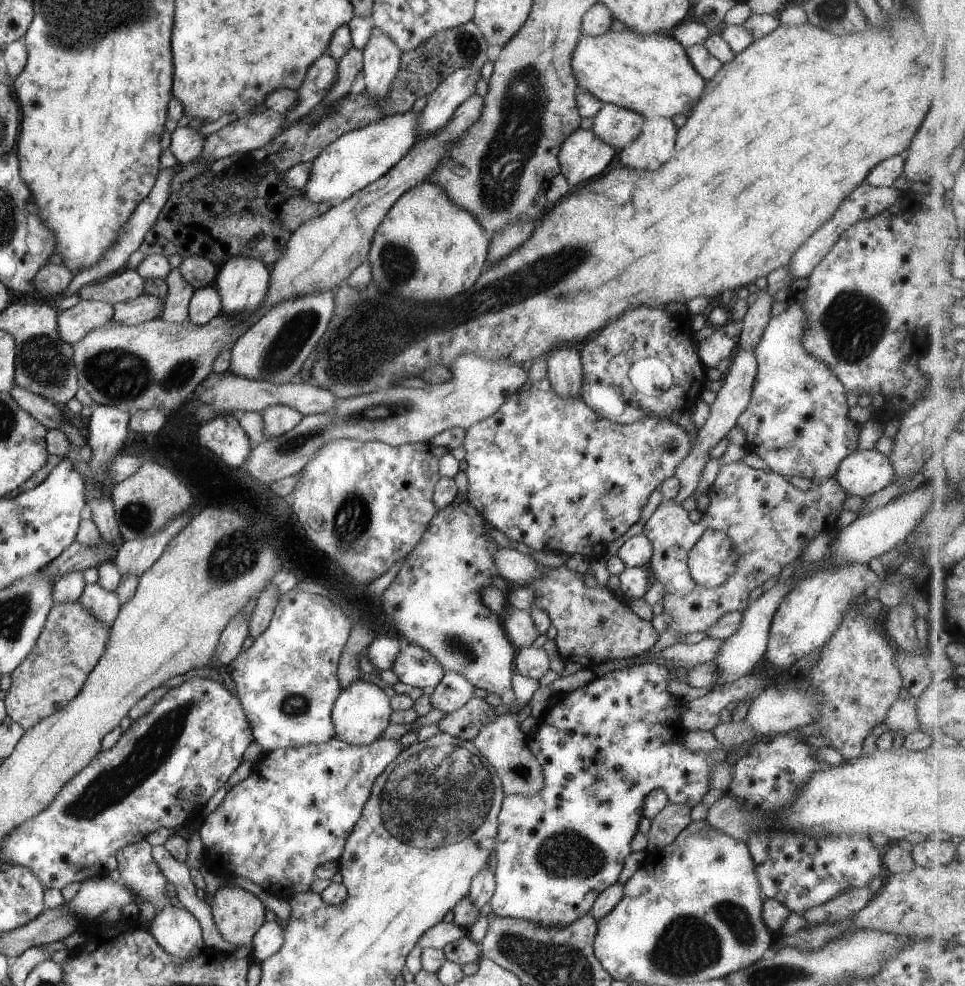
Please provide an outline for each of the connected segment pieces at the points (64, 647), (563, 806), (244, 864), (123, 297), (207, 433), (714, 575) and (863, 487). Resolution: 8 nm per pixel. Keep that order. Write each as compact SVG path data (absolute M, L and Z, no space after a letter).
M77 601L53 603L43 628L27 656L10 672L11 685L3 699L6 714L24 729L37 725L42 718L63 708L80 690L97 659L106 648L110 628L91 616Z
M646 663L625 667L624 669L615 669L607 672L601 677L595 676L591 682L580 686L568 692L567 694L557 693L549 700L547 712L537 719L536 731L525 735L526 745L532 756L541 765L543 782L542 787L537 794L529 795L504 795L500 811L498 812L498 833L495 836L495 844L492 855L492 865L494 869L494 891L489 901L490 912L497 917L518 918L534 922L538 925L550 927L555 925L565 926L573 922L576 918L587 914L594 898L607 885L613 884L617 880L617 875L623 868L623 860L631 853L629 842L637 832L637 824L641 820L641 807L643 799L654 788L664 789L669 803L675 803L683 807L693 808L701 802L703 795L708 791L711 771L724 760L725 753L721 749L713 749L706 753L687 750L682 745L682 738L686 730L682 727L679 718L679 712L683 707L683 700L667 691L667 682L669 678L676 677L674 668L667 668L665 665Z
M331 737L321 745L303 745L291 749L275 749L266 753L259 761L252 765L251 772L238 783L235 783L227 792L221 803L202 819L199 825L199 836L202 842L202 862L207 867L214 871L215 874L221 877L228 876L240 876L241 878L247 878L260 886L262 890L273 898L279 900L289 900L294 894L305 892L308 889L309 883L313 882L313 870L319 866L319 864L325 861L337 861L341 856L346 838L353 830L355 822L361 814L363 805L369 798L370 788L372 782L379 776L379 773L385 768L386 764L391 762L392 758L395 758L399 751L403 747L397 744L397 739L390 740L377 740L370 742L368 745L359 748L357 745L350 745L341 739Z
M127 268L113 278L107 278L103 283L83 285L75 294L80 300L103 301L114 305L142 295L143 281L136 269Z
M232 413L201 421L196 434L202 447L209 449L231 468L244 464L252 449L249 437Z
M707 529L687 553L688 573L695 584L710 589L724 583L736 570L738 554L721 531Z
M873 448L846 454L833 477L845 494L864 499L890 484L893 475L888 456Z

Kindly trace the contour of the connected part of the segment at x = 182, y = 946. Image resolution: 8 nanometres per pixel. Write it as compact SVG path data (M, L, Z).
M161 908L151 920L148 931L167 954L181 960L206 950L199 922L188 909Z

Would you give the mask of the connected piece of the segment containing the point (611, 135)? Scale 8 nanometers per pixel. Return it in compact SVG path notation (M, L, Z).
M603 103L599 112L593 117L590 129L609 146L622 149L631 142L631 138L637 138L644 120L645 118L635 111Z

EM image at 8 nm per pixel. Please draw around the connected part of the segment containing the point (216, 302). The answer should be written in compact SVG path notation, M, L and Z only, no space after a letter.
M213 285L194 289L188 302L188 320L201 326L220 312L220 298Z

